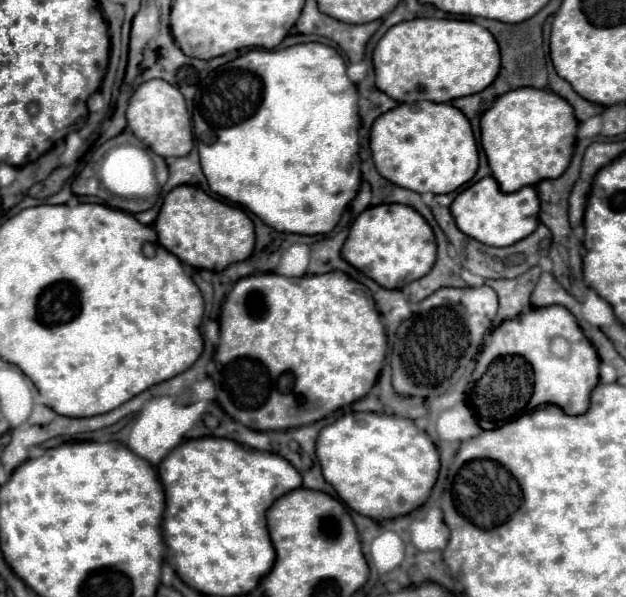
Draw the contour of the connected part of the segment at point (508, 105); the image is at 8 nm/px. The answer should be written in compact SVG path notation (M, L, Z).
M520 87L520 89L508 91L508 93L500 95L494 101L494 105L480 119L482 147L488 155L488 165L492 169L492 175L500 183L500 189L504 193L514 193L520 187L538 185L544 179L560 177L570 163L574 143L576 143L576 131L578 131L578 119L574 117L572 105L550 89Z

